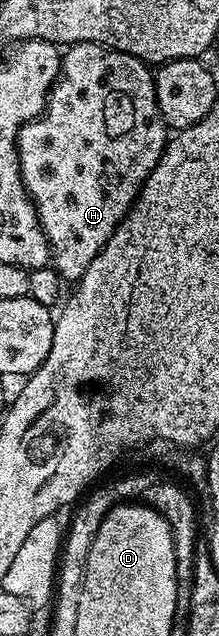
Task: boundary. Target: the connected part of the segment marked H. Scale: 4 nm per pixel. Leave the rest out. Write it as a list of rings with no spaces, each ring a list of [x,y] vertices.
[[[73,43],[63,52],[60,61],[60,76],[53,83],[52,90],[48,92],[44,111],[38,118],[32,119],[20,128],[20,134],[16,137],[16,152],[20,162],[20,180],[24,182],[28,197],[36,207],[36,215],[40,218],[40,227],[48,239],[51,266],[55,267],[65,284],[75,284],[82,278],[90,261],[94,261],[94,257],[98,257],[98,253],[106,245],[106,241],[110,241],[114,229],[118,229],[121,221],[128,216],[128,210],[131,209],[136,198],[140,195],[146,177],[150,177],[150,173],[158,165],[164,152],[164,144],[168,142],[169,138],[169,128],[165,127],[164,118],[160,116],[158,109],[156,80],[153,68],[149,64],[130,53],[116,51],[113,47],[104,47],[101,43]]]

